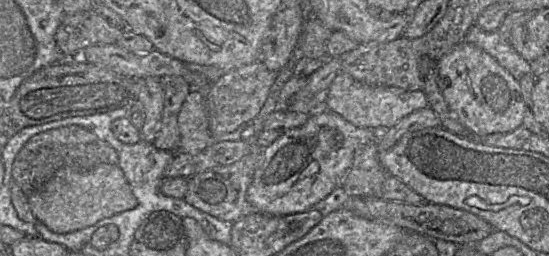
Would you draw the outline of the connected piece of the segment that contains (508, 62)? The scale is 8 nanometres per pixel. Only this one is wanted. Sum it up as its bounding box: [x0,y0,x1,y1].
[462,25,531,81]

